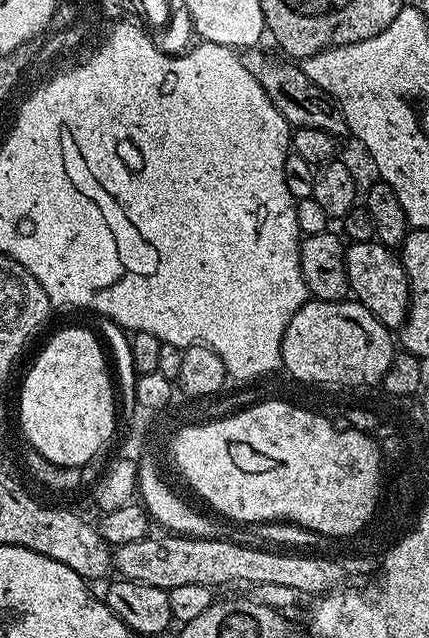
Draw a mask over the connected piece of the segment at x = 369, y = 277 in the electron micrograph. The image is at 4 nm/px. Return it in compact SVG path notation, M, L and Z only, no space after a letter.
M378 241L351 243L346 252L345 265L349 273L351 295L362 307L369 309L369 313L373 313L381 325L388 329L402 328L411 307L411 281L403 268L402 258L392 248L384 247Z

